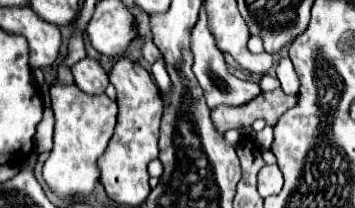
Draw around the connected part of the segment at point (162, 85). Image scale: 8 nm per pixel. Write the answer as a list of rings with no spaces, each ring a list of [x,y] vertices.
[[[159,58],[159,60],[153,64],[151,72],[153,72],[153,78],[155,78],[159,90],[161,90],[161,92],[169,90],[171,84],[169,84],[169,74],[167,74],[167,70],[165,70],[165,60],[163,60],[163,58]]]

